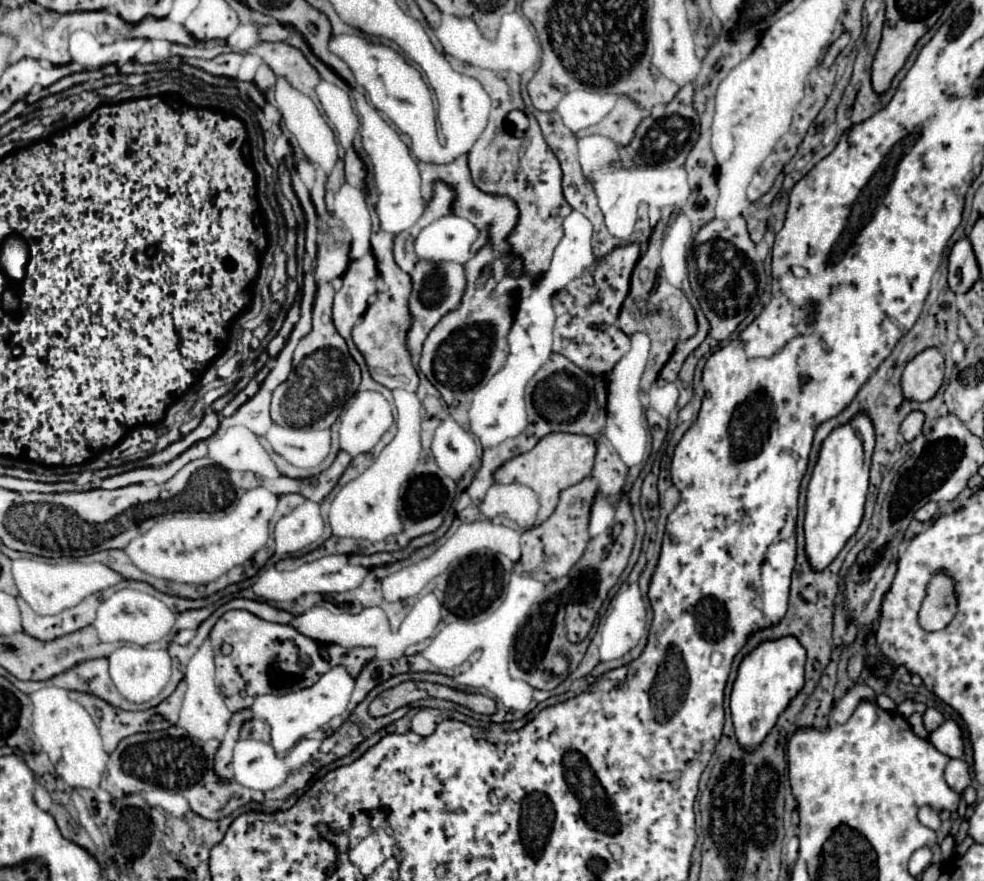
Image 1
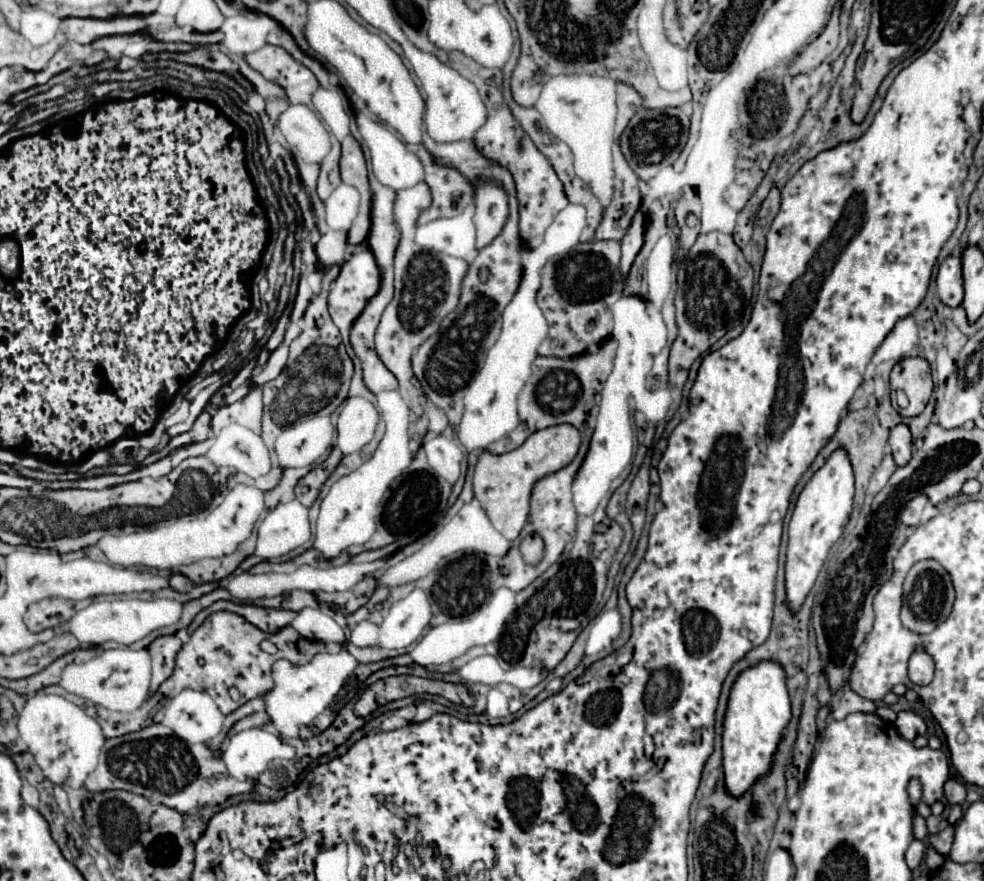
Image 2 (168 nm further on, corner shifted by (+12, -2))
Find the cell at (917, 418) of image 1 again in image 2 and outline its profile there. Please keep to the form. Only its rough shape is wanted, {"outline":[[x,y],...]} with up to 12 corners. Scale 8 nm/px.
{"outline":[[907,425],[891,431],[889,443],[897,467],[911,461],[911,431]]}

